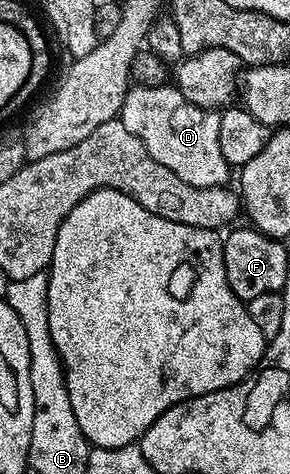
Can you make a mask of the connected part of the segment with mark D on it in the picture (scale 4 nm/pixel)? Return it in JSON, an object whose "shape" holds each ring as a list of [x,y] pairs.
{"shape":[[[138,86],[128,87],[127,97],[123,103],[123,109],[119,111],[118,119],[122,120],[125,130],[137,138],[149,150],[149,154],[165,170],[173,170],[181,182],[185,182],[194,188],[222,188],[228,183],[227,179],[232,179],[233,168],[225,162],[225,154],[221,154],[221,142],[217,142],[217,137],[221,135],[221,118],[219,112],[210,108],[198,108],[193,106],[185,98],[185,94],[179,92],[175,86]]]}

